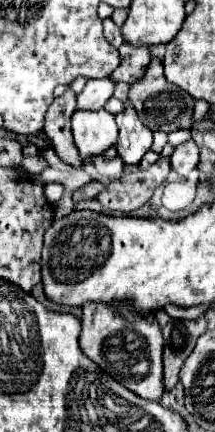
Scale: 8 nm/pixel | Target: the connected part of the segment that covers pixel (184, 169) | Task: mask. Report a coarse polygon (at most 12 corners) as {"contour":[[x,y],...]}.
{"contour":[[193,139],[177,145],[169,157],[171,169],[187,177],[199,163]]}

